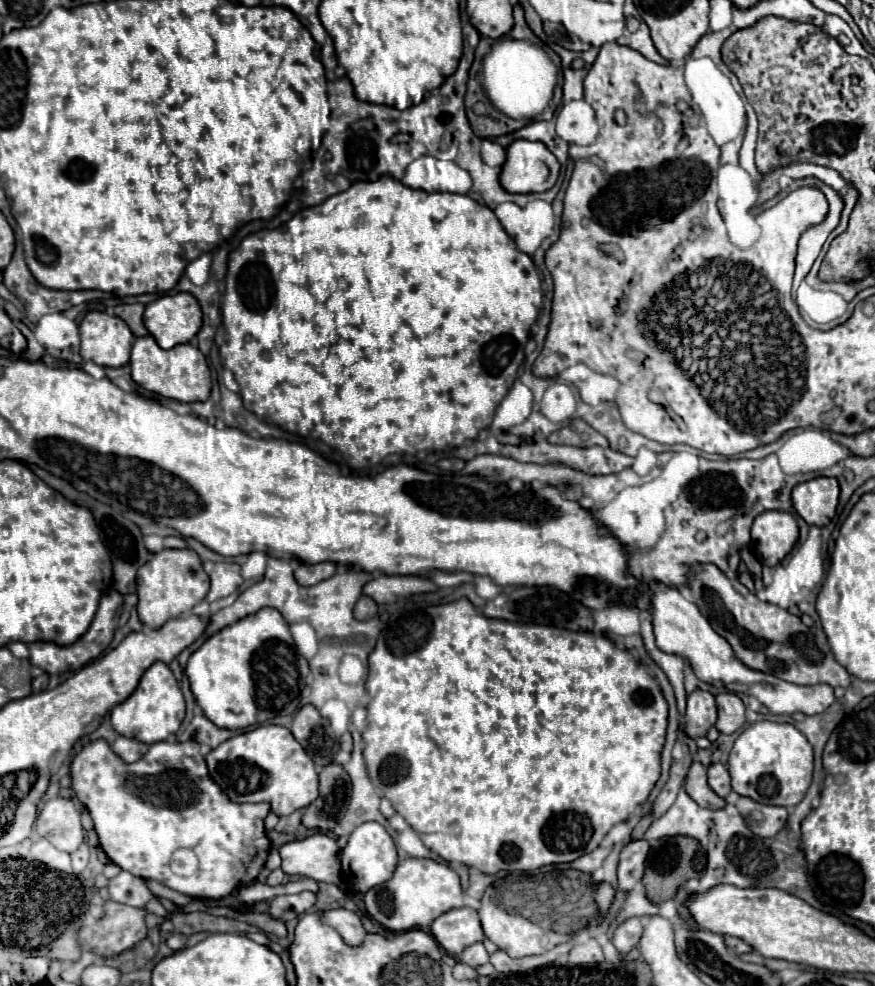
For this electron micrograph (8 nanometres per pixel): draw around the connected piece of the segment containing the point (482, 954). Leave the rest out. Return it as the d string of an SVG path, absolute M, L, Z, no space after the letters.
M478 942L478 944L468 946L468 948L462 952L460 960L462 960L464 964L468 964L468 966L478 968L478 966L482 966L482 964L486 964L486 962L488 962L488 952L486 952L484 944L480 944L480 942Z

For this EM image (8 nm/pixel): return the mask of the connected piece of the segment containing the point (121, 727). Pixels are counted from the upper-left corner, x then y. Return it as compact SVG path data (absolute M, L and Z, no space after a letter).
M154 662L144 672L134 694L112 710L110 722L112 722L112 728L120 736L130 736L132 740L142 740L144 744L156 744L156 742L166 740L180 728L180 724L184 720L184 708L186 708L184 696L180 692L176 678L172 676L170 668L162 662Z

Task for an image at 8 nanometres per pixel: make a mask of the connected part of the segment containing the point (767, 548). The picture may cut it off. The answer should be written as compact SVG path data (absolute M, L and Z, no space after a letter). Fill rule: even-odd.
M762 512L752 524L752 546L764 566L776 566L798 542L798 524L788 512Z

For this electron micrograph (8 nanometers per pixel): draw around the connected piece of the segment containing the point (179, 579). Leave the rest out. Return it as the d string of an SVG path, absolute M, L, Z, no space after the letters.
M162 550L154 554L150 562L146 562L138 570L138 616L140 622L152 630L158 630L170 618L178 618L182 614L192 612L192 608L204 600L210 580L202 568L202 560L194 550Z

